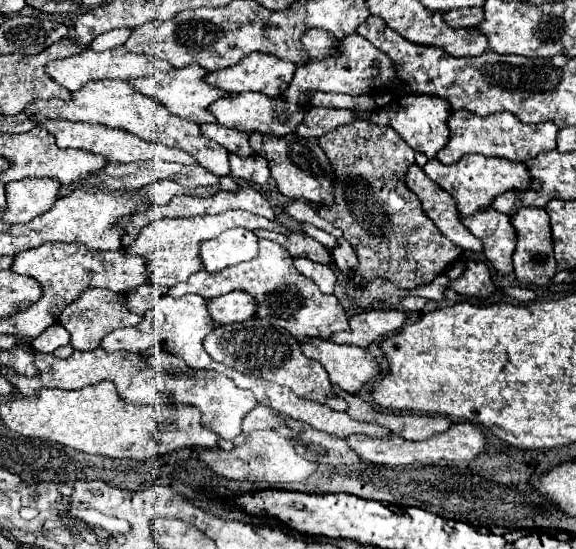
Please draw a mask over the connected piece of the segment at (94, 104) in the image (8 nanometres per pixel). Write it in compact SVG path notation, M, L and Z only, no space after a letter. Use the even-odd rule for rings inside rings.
M124 80L88 82L84 88L72 92L72 98L68 102L34 100L24 108L24 114L34 122L42 122L48 118L66 118L66 120L74 120L74 122L92 122L92 124L102 124L108 128L120 128L120 130L136 134L138 138L142 138L146 142L158 142L168 148L180 148L182 152L190 154L202 168L206 168L208 172L212 172L216 176L228 176L228 172L230 172L228 150L224 146L220 146L214 140L204 138L198 124L176 118L174 114L164 110L164 106L160 102L154 102L152 98L142 96Z

